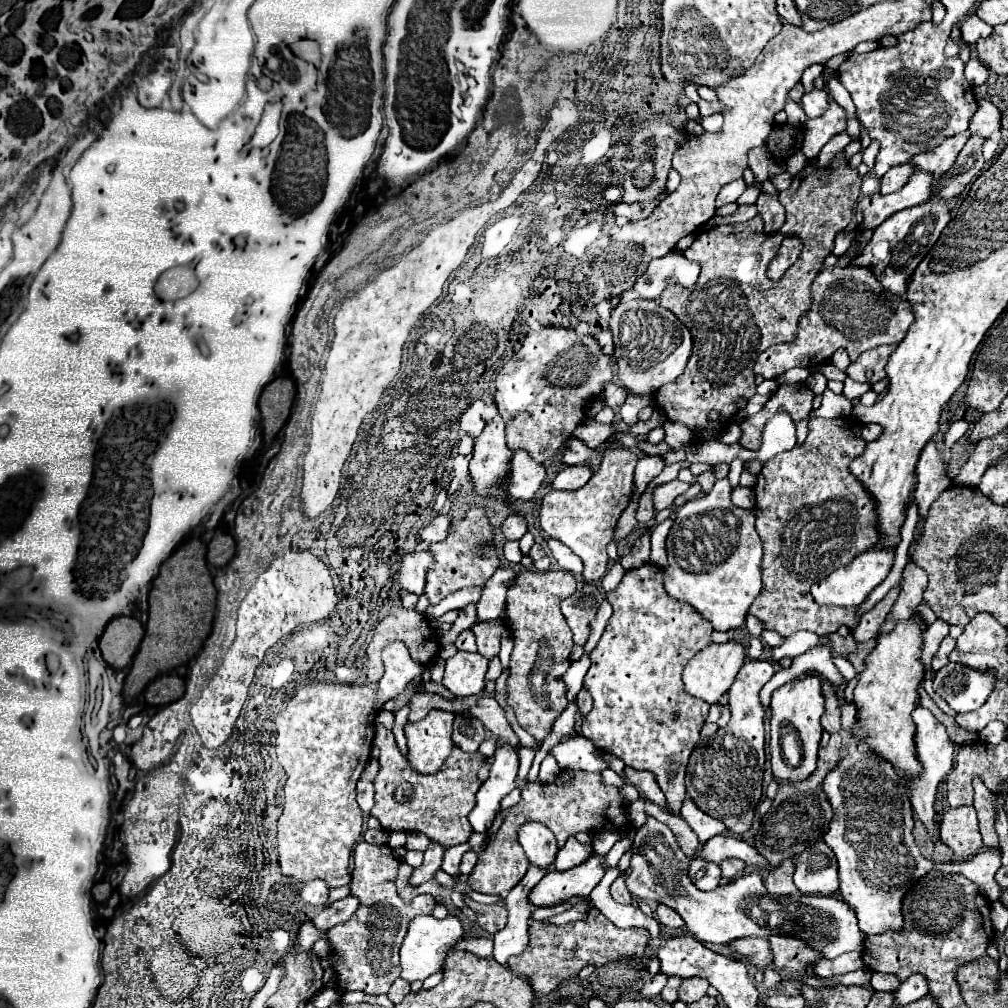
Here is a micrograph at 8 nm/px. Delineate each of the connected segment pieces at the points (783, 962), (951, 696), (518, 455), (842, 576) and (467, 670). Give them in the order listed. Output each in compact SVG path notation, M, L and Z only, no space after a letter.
M772 935L770 945L774 951L774 963L780 971L806 971L812 963L824 959L822 953L816 953L802 939L790 935Z
M948 663L934 677L934 691L946 699L956 713L968 713L986 703L996 685L996 673L978 671L962 663Z
M518 449L512 457L512 477L508 493L512 499L532 499L546 479L546 467L536 463L528 451Z
M876 547L870 551L864 551L846 567L840 567L840 569L832 571L826 579L814 583L812 597L820 605L840 605L840 607L860 605L866 601L866 597L872 593L872 589L888 577L892 565L894 565L894 549L878 549Z
M458 651L454 657L446 661L444 687L456 697L476 695L484 689L486 671L488 659L484 655Z

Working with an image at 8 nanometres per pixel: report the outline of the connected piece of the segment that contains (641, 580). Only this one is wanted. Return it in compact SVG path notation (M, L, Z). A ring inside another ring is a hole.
M652 563L626 571L620 585L610 591L606 599L610 601L614 613L604 635L590 653L592 667L584 677L584 687L590 691L594 707L582 721L582 735L602 751L622 759L628 767L652 771L670 809L680 815L680 805L686 799L684 775L688 757L700 739L700 729L710 709L706 701L686 693L682 671L688 661L710 643L710 633L714 629L708 621L704 621L704 617L700 617L700 613L696 613L696 609L668 597L662 583L662 569Z

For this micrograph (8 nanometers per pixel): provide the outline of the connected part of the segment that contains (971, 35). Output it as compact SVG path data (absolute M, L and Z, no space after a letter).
M970 15L970 17L968 17L964 23L962 23L960 31L962 31L962 39L964 39L966 43L974 45L978 39L988 37L988 35L992 33L992 27L990 27L988 23L980 21L976 15Z

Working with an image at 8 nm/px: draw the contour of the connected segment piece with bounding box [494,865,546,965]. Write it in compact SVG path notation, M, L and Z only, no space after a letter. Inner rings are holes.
M530 865L524 879L506 895L508 925L494 935L494 959L502 965L506 965L512 955L524 953L530 943L528 921L532 915L532 903L528 901L528 895L544 875L546 869L536 869Z

